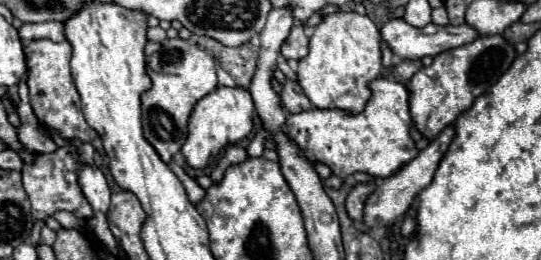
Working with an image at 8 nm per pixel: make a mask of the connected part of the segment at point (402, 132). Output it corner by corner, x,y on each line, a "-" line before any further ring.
377,78
369,88
371,98
365,110
357,116
351,116
343,110
313,108
307,112
291,114
285,124
285,132
297,142
297,146
311,162
319,160
327,164
333,174
343,180
355,172
387,178
419,154
415,140
411,138
413,120
409,114
407,86
395,80

